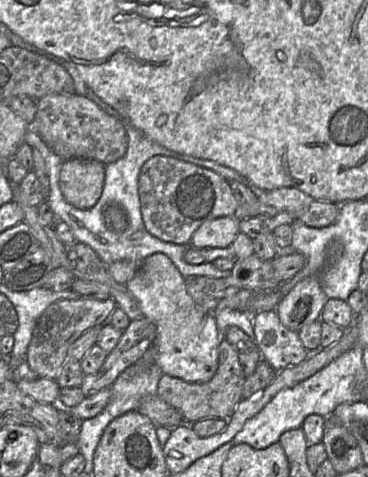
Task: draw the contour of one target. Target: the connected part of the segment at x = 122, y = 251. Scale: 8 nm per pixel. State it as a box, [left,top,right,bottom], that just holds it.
[25,120,236,278]

